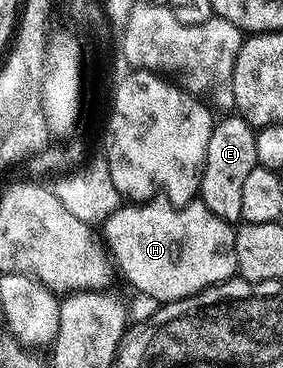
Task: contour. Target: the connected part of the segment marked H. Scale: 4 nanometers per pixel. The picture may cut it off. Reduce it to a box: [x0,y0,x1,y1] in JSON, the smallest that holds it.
[103,200,237,304]

